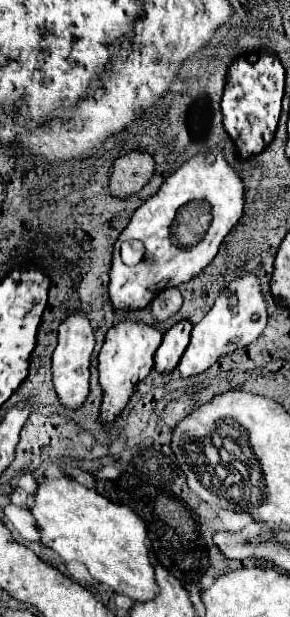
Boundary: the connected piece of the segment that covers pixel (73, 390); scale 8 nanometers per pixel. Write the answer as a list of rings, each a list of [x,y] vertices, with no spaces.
[[[73,310],[59,326],[59,344],[53,352],[53,384],[61,404],[69,408],[79,408],[89,394],[89,368],[95,348],[95,336],[91,322],[83,310]]]

